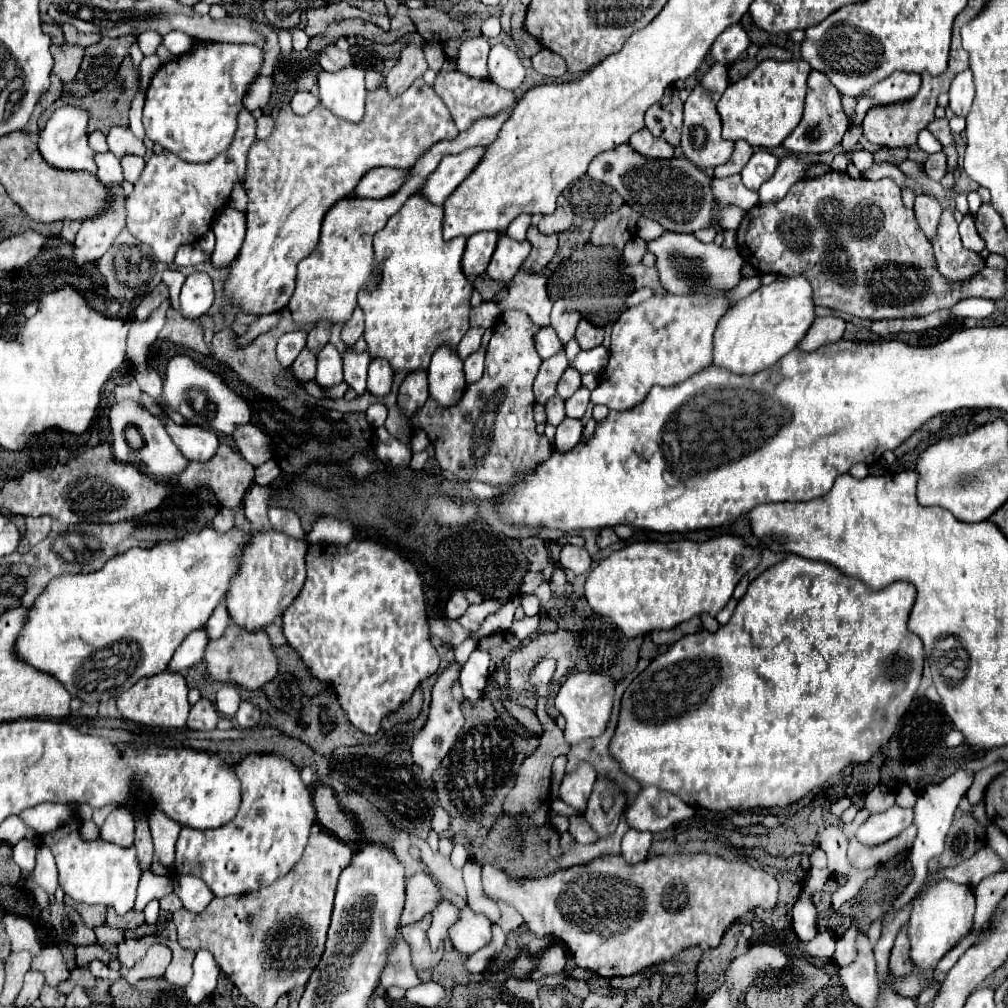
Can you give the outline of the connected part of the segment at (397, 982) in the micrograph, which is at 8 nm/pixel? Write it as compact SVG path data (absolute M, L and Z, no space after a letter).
M403 939L397 941L397 947L391 951L389 963L381 975L381 985L385 989L389 987L401 987L401 989L409 989L419 985L421 979L415 975L415 971L409 967L409 947Z

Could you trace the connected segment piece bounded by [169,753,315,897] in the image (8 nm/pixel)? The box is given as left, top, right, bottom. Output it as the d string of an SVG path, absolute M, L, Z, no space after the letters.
M249 753L241 761L225 765L237 775L241 783L241 807L237 815L217 829L195 831L181 827L175 861L169 867L173 879L181 875L195 875L205 881L215 897L241 895L269 887L301 859L309 829L315 823L313 797L301 779L301 771L283 755Z

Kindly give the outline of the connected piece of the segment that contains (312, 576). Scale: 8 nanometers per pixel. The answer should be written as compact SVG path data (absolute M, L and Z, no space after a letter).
M355 539L349 547L309 547L307 581L301 595L285 609L283 633L311 673L333 685L349 721L369 735L375 735L381 719L409 701L415 687L439 669L439 655L429 641L423 583L417 569L395 551L373 541Z

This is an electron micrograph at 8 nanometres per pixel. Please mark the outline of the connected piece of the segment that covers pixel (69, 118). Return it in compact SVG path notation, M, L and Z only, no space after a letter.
M59 107L51 119L47 121L45 129L39 133L39 151L45 157L45 161L59 169L75 169L75 171L87 171L97 173L97 167L93 163L93 151L87 145L87 111L81 107Z

